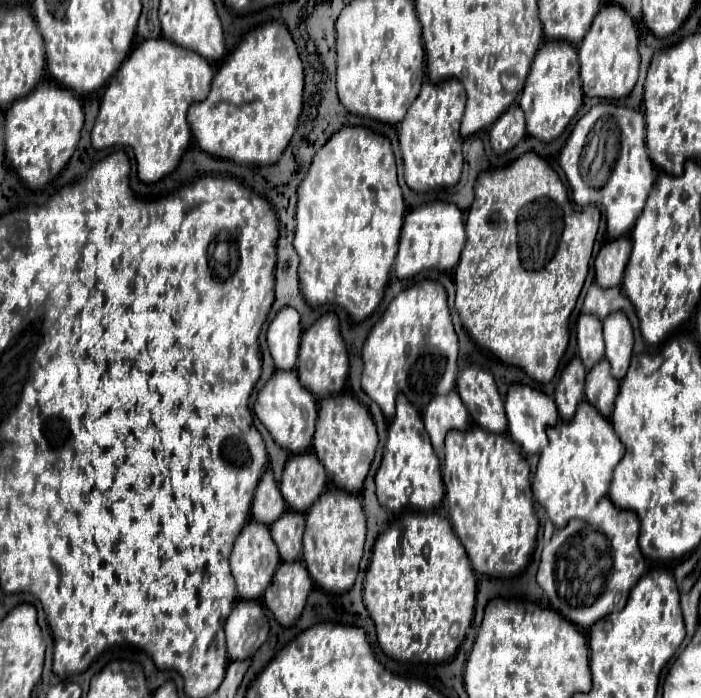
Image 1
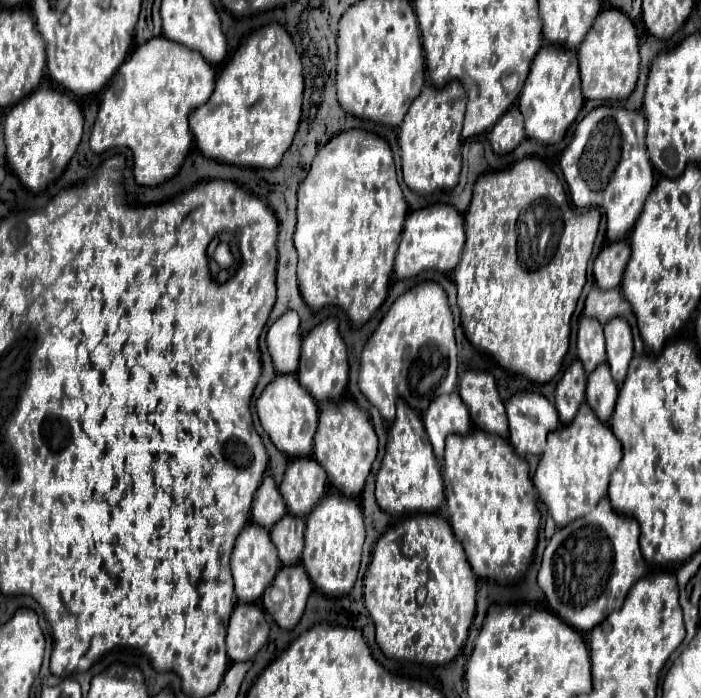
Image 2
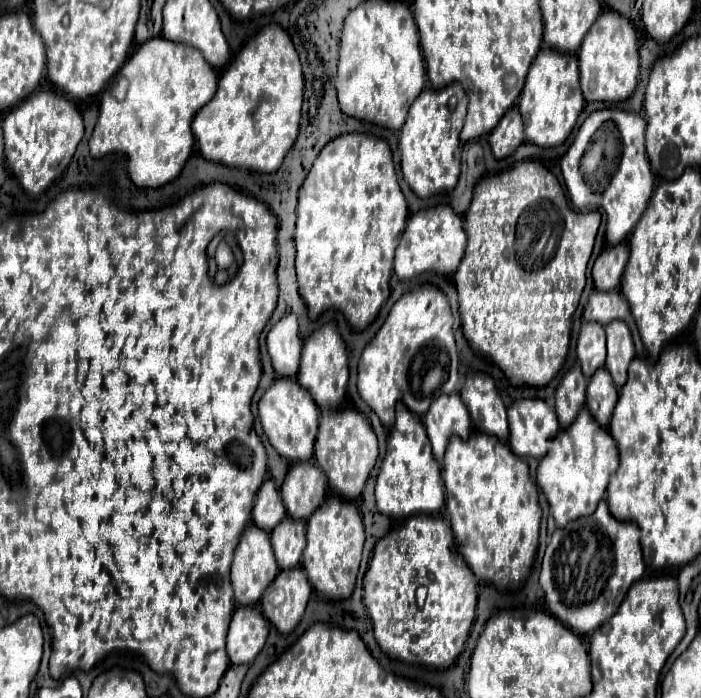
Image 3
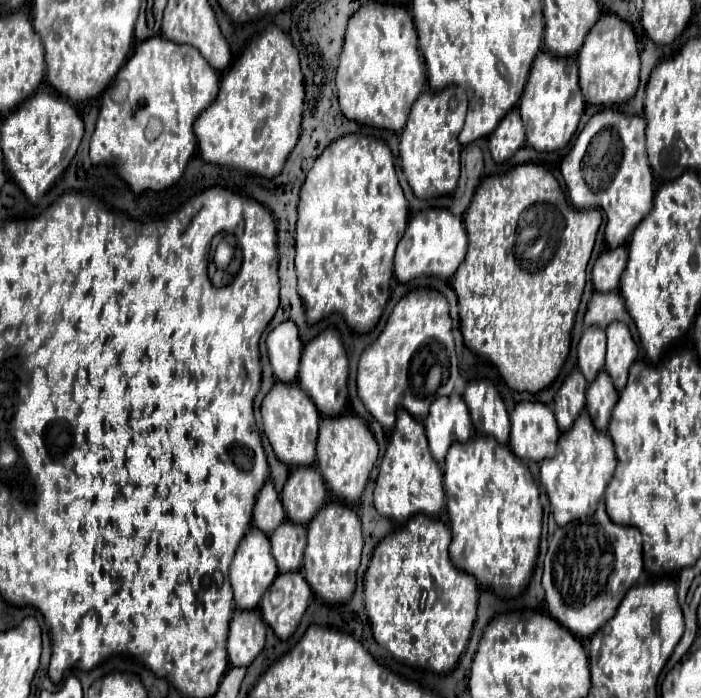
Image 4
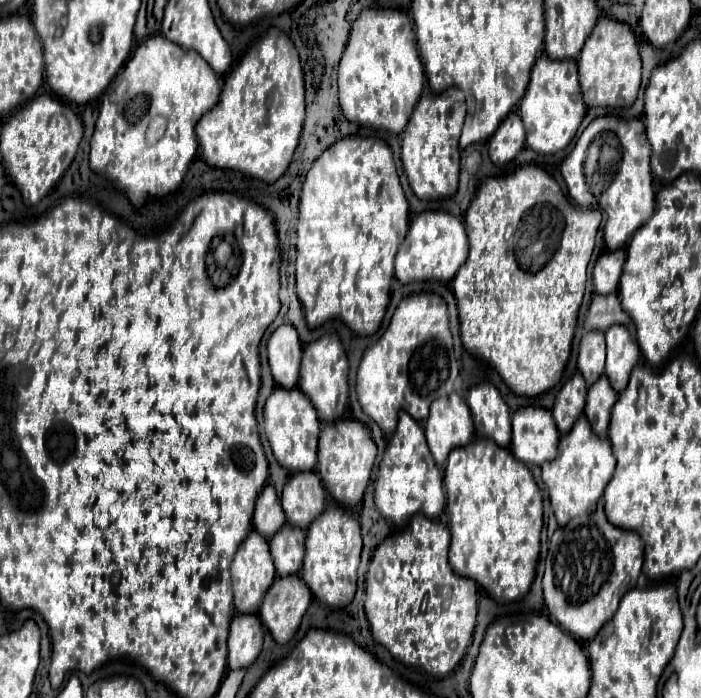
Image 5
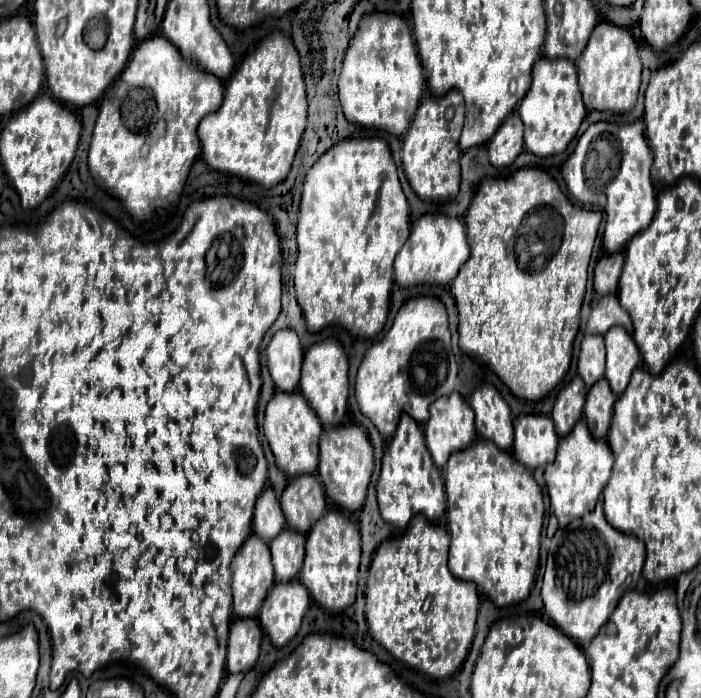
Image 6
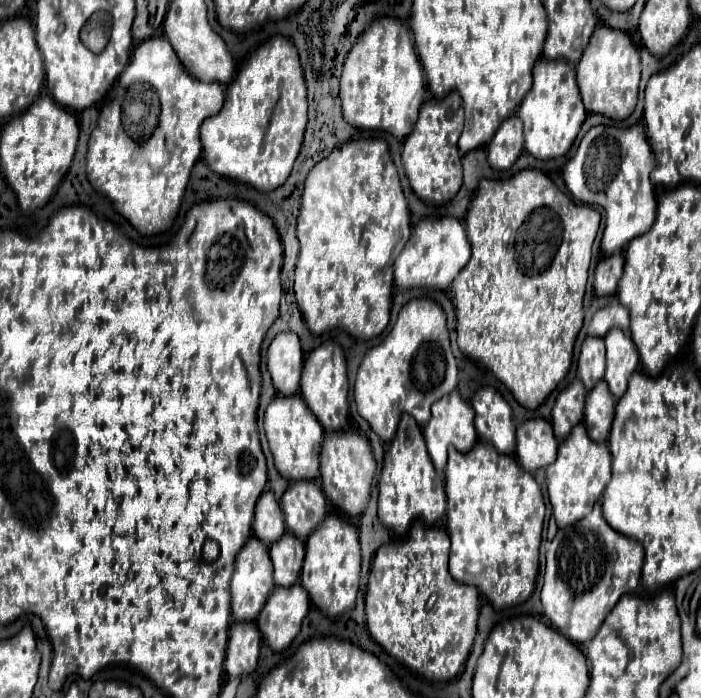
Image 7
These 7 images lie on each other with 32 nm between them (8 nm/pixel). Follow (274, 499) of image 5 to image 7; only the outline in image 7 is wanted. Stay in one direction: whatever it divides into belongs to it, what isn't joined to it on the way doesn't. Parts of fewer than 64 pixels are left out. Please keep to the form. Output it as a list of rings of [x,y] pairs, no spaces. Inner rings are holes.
[[[264,492],[256,502],[256,516],[254,516],[252,530],[254,536],[260,538],[264,544],[276,542],[286,532],[282,508],[272,492]]]

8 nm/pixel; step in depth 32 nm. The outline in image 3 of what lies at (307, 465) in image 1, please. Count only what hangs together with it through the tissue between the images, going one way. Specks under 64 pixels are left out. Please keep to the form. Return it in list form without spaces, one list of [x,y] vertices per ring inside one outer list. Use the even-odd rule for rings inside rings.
[[[314,462],[290,464],[280,494],[288,514],[306,520],[326,496],[326,476]]]

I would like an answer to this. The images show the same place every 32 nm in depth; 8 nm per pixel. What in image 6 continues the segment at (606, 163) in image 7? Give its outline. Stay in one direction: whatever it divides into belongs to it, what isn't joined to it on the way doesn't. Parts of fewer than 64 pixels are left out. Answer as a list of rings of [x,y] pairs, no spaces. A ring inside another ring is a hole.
[[[594,122],[578,140],[574,152],[562,166],[568,192],[582,206],[598,206],[606,212],[604,248],[606,252],[622,252],[628,240],[648,226],[656,212],[656,194],[650,178],[652,152],[648,138],[644,136],[644,122],[630,124]]]

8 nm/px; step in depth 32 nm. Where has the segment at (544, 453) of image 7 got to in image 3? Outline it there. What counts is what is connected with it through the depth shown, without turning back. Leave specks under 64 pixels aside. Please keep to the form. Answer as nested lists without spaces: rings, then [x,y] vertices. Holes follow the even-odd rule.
[[[522,398],[508,406],[510,438],[516,456],[544,456],[548,438],[560,430],[556,412],[542,398]]]

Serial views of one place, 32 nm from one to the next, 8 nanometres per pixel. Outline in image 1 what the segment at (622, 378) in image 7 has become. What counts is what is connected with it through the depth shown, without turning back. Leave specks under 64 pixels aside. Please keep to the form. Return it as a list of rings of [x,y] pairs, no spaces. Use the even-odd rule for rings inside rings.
[[[612,312],[604,320],[604,342],[606,342],[606,360],[612,366],[612,376],[622,380],[628,370],[634,334],[630,320],[624,312]]]

